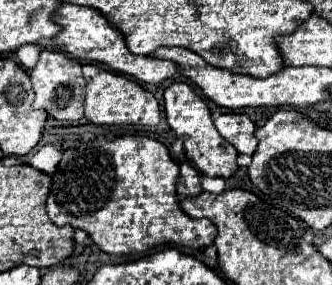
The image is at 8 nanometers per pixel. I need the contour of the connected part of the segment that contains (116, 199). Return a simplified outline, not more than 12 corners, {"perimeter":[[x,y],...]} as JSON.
{"perimeter":[[100,137],[62,153],[46,201],[108,255],[204,249],[166,145]]}

